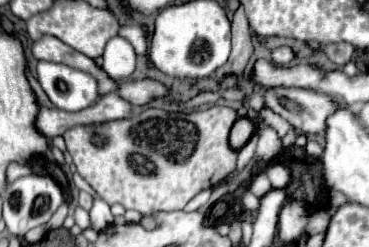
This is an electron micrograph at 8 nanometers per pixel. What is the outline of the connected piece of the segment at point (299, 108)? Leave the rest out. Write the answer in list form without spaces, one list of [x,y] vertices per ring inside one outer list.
[[[266,89],[266,105],[284,117],[298,133],[324,135],[326,115],[334,111],[334,99],[310,89]]]

